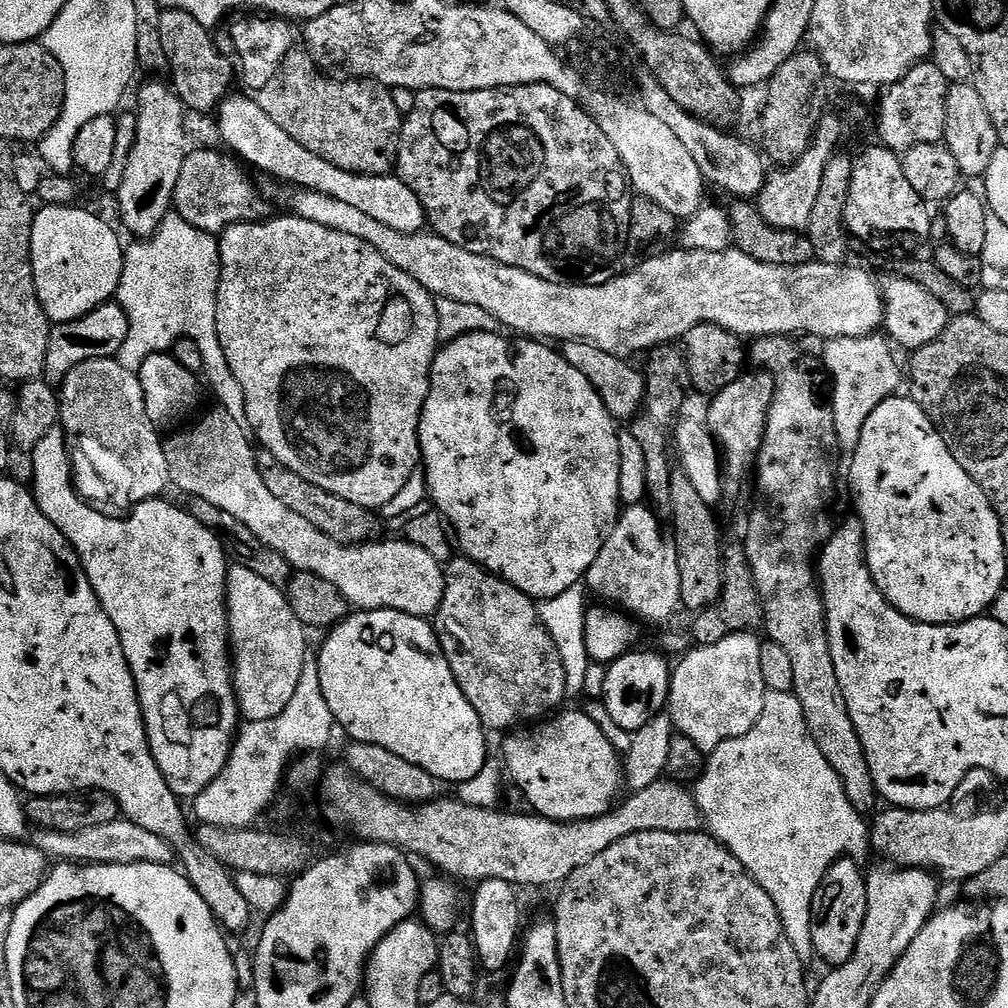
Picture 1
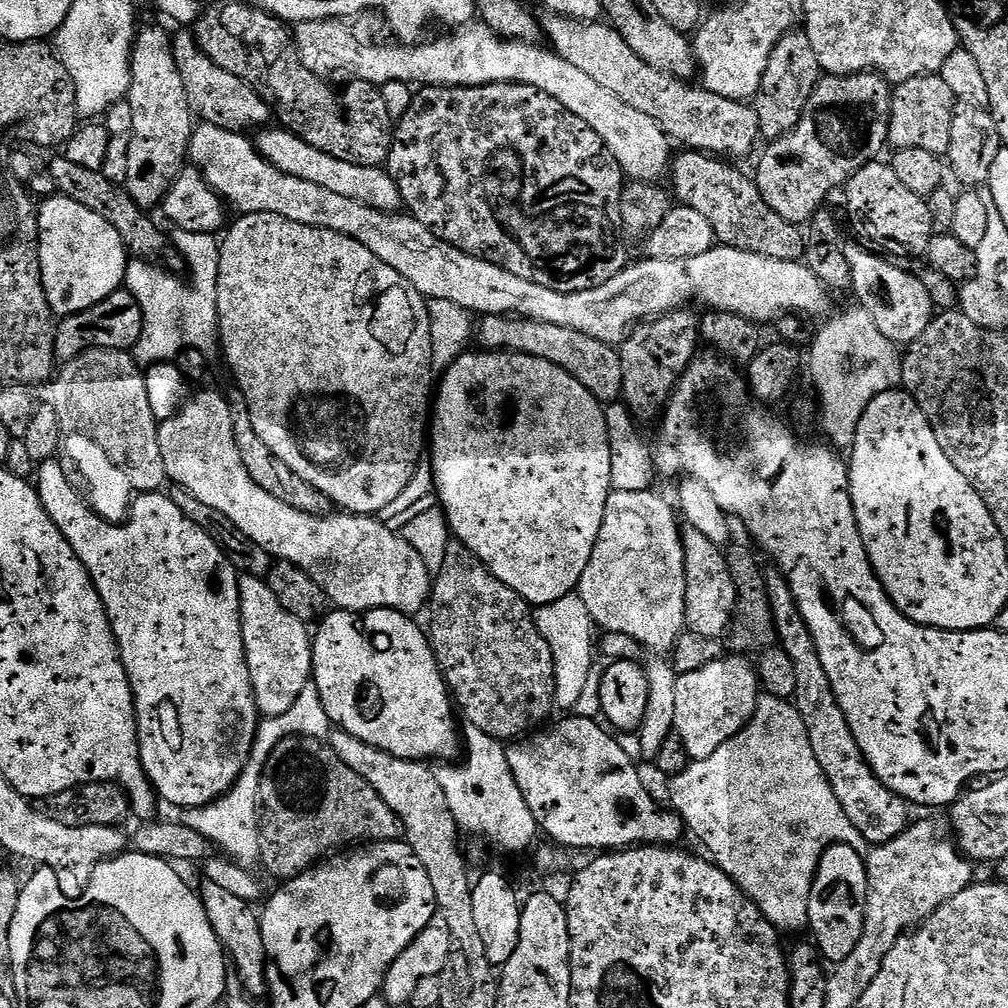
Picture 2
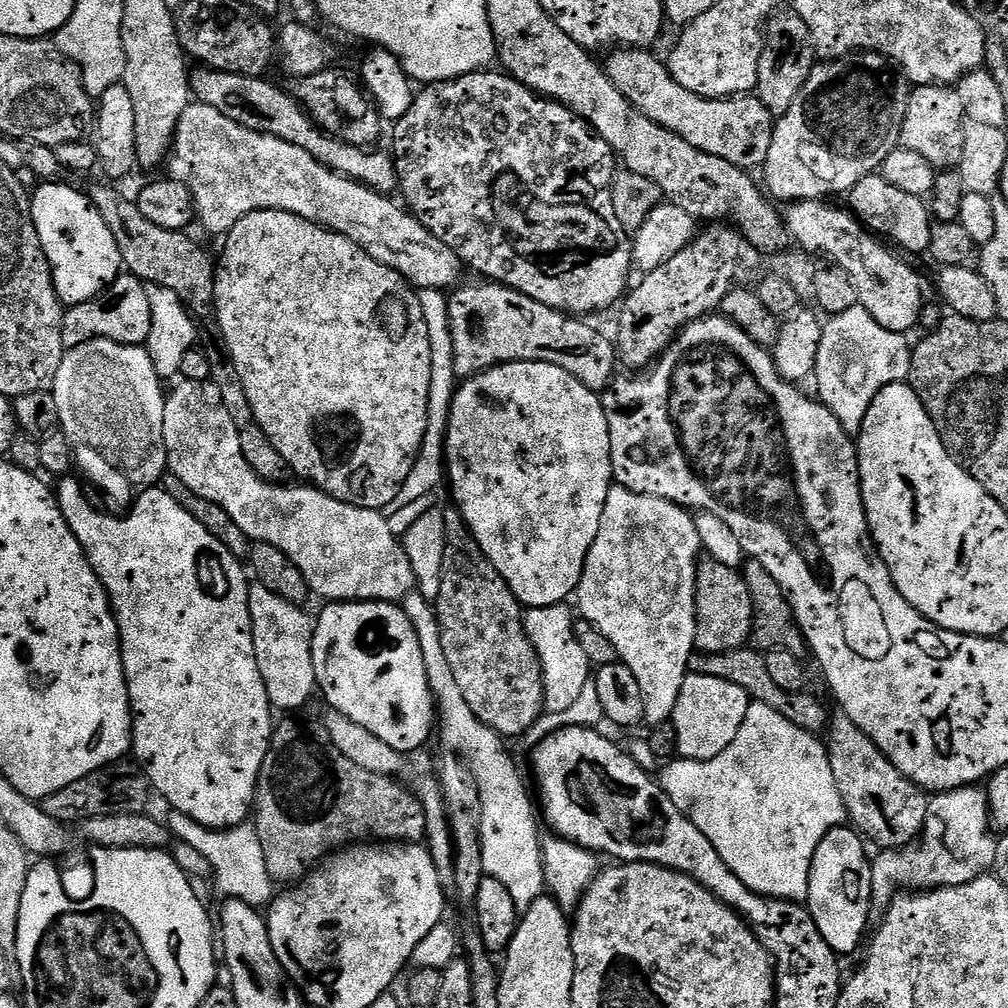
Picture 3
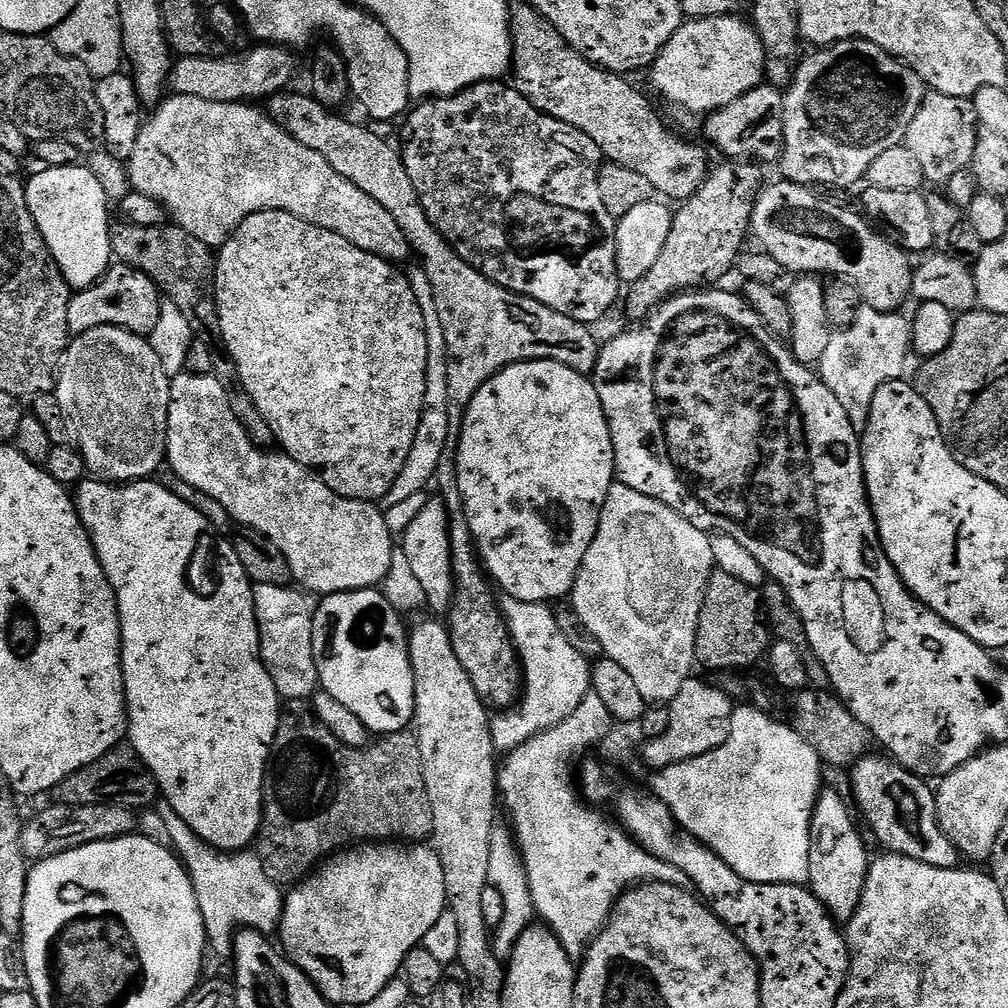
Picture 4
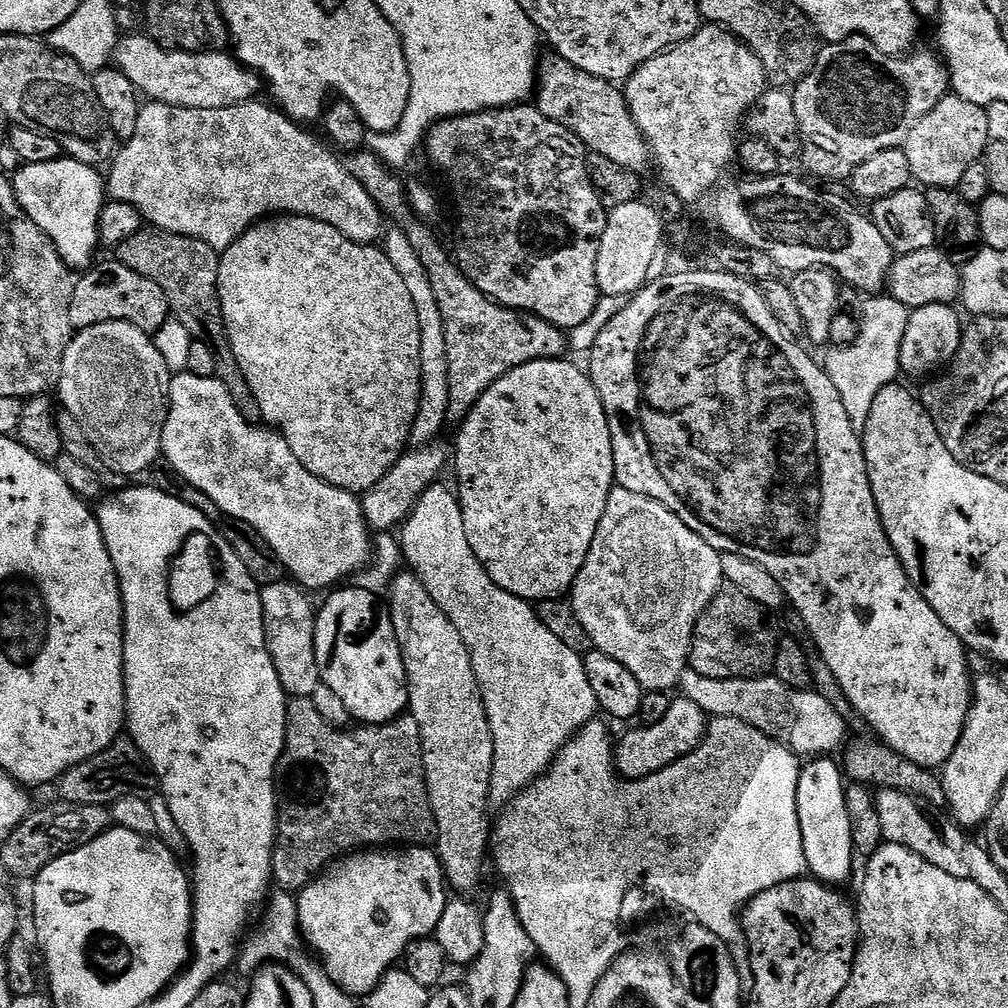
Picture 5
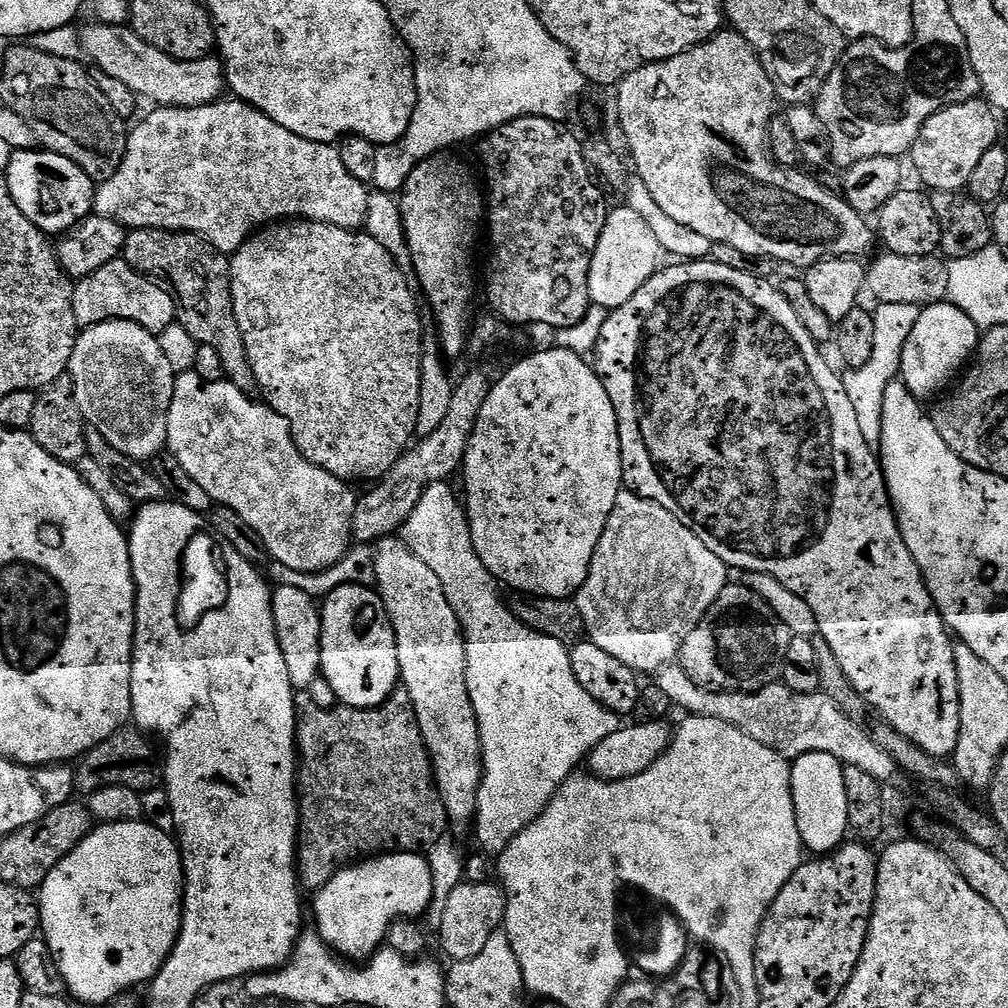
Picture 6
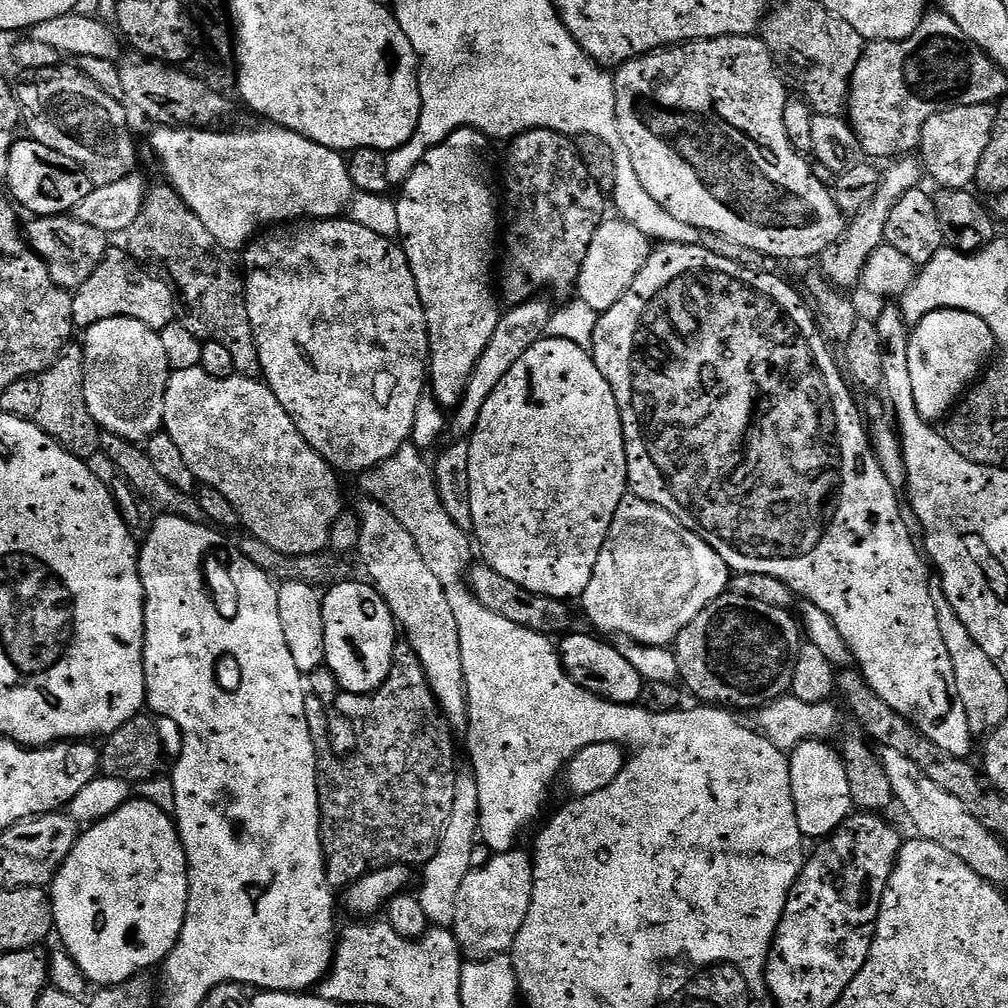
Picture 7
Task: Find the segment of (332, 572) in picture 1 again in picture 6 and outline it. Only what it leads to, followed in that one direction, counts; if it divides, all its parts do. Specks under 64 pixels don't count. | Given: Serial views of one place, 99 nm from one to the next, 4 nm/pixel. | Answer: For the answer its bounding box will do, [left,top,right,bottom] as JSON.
[166,371,358,571]

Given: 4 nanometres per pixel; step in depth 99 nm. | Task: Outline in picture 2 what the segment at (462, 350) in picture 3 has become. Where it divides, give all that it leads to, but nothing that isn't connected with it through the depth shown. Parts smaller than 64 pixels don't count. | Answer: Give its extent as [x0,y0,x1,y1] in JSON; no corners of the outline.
[478,316,624,406]

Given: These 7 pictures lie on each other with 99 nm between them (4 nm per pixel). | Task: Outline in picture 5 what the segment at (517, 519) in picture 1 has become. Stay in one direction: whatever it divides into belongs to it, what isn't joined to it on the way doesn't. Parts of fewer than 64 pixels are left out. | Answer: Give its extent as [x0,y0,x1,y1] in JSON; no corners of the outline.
[454,359,616,602]

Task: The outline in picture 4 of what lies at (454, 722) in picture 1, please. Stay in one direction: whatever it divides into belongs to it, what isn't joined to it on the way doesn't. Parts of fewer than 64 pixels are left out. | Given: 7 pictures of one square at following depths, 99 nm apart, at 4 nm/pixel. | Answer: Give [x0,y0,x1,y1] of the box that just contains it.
[312,588,416,737]

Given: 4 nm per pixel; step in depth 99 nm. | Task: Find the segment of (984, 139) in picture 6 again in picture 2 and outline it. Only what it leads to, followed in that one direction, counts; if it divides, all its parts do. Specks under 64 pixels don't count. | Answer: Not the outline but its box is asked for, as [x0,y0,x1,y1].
[888,74,956,157]

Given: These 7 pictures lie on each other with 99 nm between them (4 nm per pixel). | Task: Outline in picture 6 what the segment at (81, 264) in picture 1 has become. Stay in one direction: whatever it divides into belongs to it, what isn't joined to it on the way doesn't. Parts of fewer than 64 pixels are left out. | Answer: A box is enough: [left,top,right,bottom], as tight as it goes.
[6,152,94,234]

